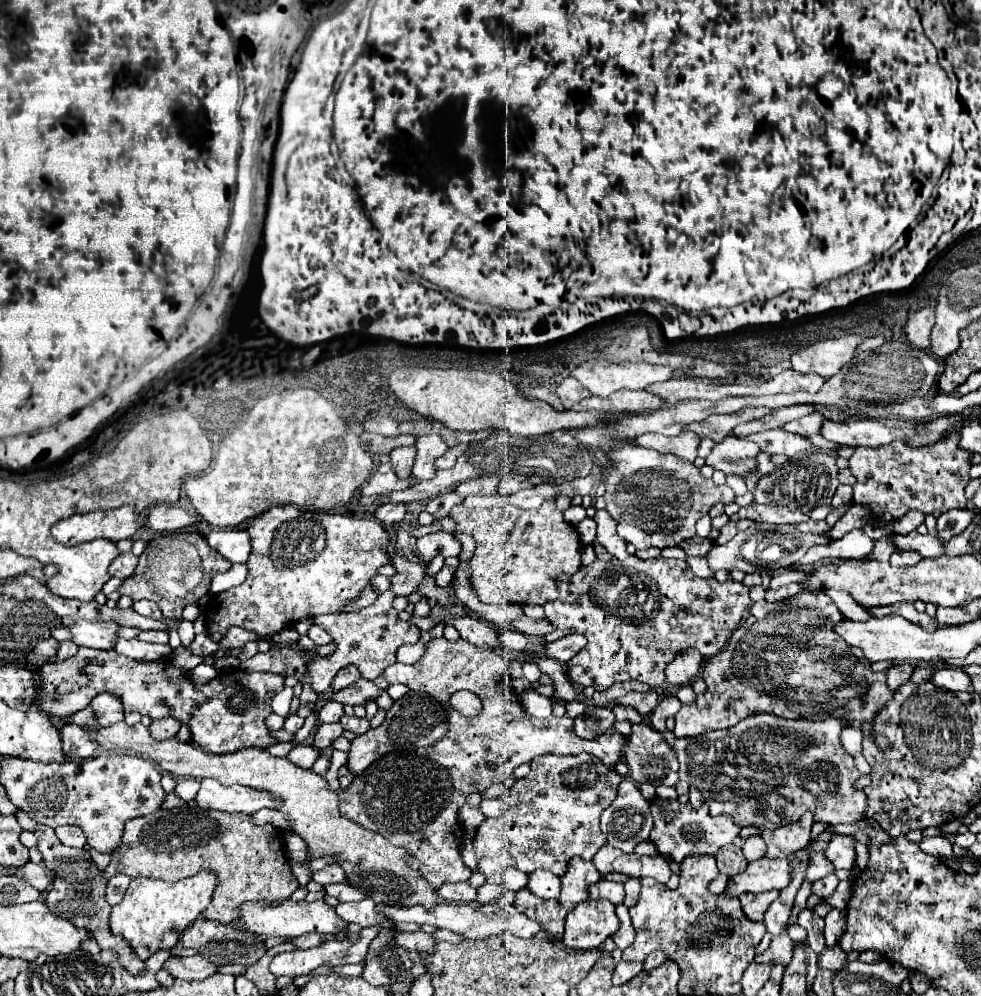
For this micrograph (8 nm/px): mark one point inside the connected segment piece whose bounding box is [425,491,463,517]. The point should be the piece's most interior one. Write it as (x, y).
(440, 506)

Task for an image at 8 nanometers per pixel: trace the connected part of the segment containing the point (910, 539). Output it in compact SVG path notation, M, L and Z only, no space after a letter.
M917 531L909 533L909 535L893 535L897 549L903 551L919 551L921 557L941 557L945 553L945 545L939 537L933 535L919 535Z

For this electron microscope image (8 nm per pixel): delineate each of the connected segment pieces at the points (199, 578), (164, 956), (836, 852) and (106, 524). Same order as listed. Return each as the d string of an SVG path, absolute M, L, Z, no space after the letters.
M179 531L171 535L161 535L145 547L145 551L139 557L139 565L135 575L123 581L119 587L121 595L129 595L133 601L149 599L159 605L165 619L179 619L181 611L189 603L197 603L197 599L205 593L209 593L211 577L219 571L227 571L231 567L229 561L225 561L217 551L213 551L205 537L199 533Z
M157 951L155 955L151 955L147 961L145 961L145 971L151 971L151 973L157 973L161 969L161 965L171 957L169 951Z
M835 835L825 849L827 859L835 869L853 869L855 867L855 839L851 835Z
M123 505L117 509L73 515L69 519L55 523L51 533L59 543L73 547L99 537L111 539L115 543L121 539L131 539L139 527L141 523L139 515L135 513L135 507Z

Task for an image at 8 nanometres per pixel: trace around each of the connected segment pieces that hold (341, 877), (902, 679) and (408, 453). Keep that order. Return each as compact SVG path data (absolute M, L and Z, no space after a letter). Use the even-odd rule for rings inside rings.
M329 865L321 871L313 873L313 881L327 885L327 883L343 883L345 881L345 871L339 865Z
M901 663L901 665L893 665L889 671L887 671L887 685L891 691L895 691L899 685L907 683L909 677L913 673L913 665L909 663Z
M399 447L395 451L391 451L391 465L395 469L395 473L401 479L409 479L411 477L411 467L415 461L415 447Z

